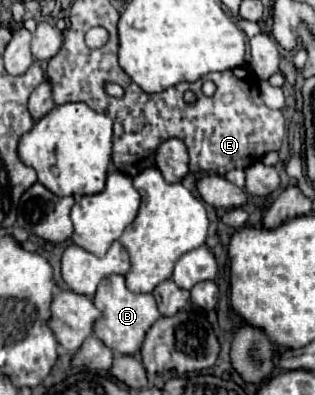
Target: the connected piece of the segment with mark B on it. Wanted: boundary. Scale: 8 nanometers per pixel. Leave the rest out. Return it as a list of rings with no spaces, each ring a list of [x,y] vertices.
[[[110,275],[100,281],[94,305],[102,311],[102,319],[96,321],[94,335],[110,349],[122,355],[134,355],[140,351],[146,331],[154,325],[154,321],[160,319],[160,311],[156,307],[152,293],[134,293],[126,287],[126,281],[122,275]]]

